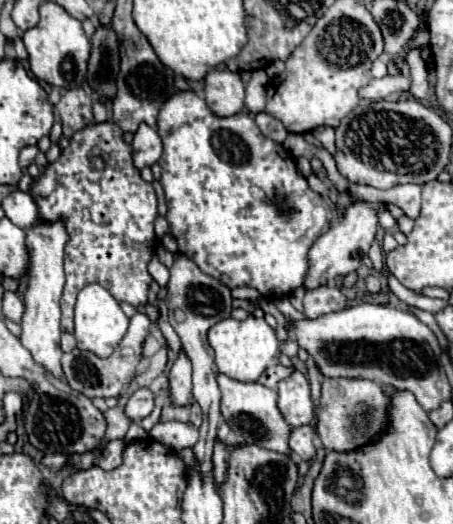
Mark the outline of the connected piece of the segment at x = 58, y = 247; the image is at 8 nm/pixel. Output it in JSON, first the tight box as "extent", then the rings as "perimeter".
{"extent":[18,220,68,376],"perimeter":[[[38,220],[32,228],[26,230],[28,248],[32,248],[32,264],[30,264],[30,280],[22,294],[18,294],[24,302],[22,314],[22,336],[20,342],[30,350],[32,358],[48,368],[54,376],[62,374],[60,358],[60,296],[64,288],[64,246],[68,242],[68,232],[62,220],[46,222]]]}

